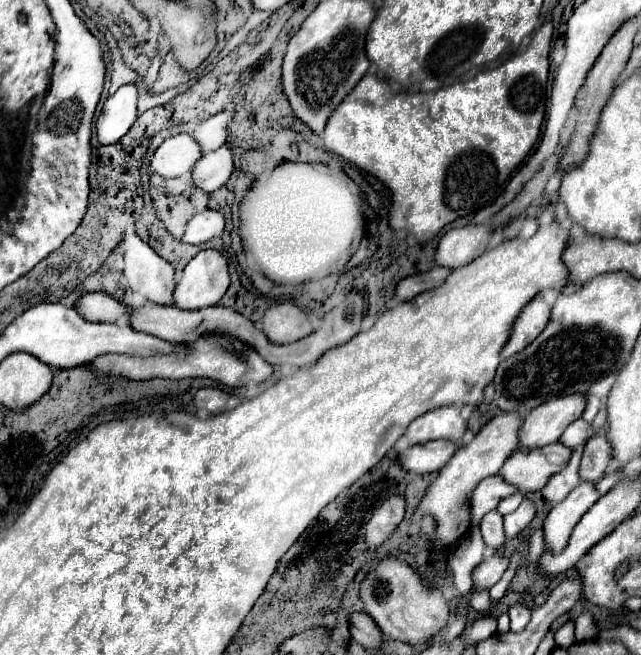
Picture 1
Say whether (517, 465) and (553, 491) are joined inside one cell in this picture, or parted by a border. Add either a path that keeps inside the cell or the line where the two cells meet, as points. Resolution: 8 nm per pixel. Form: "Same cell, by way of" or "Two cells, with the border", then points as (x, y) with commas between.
Two cells, with the border (541, 491), (553, 475), (565, 469), (571, 460), (574, 450)

